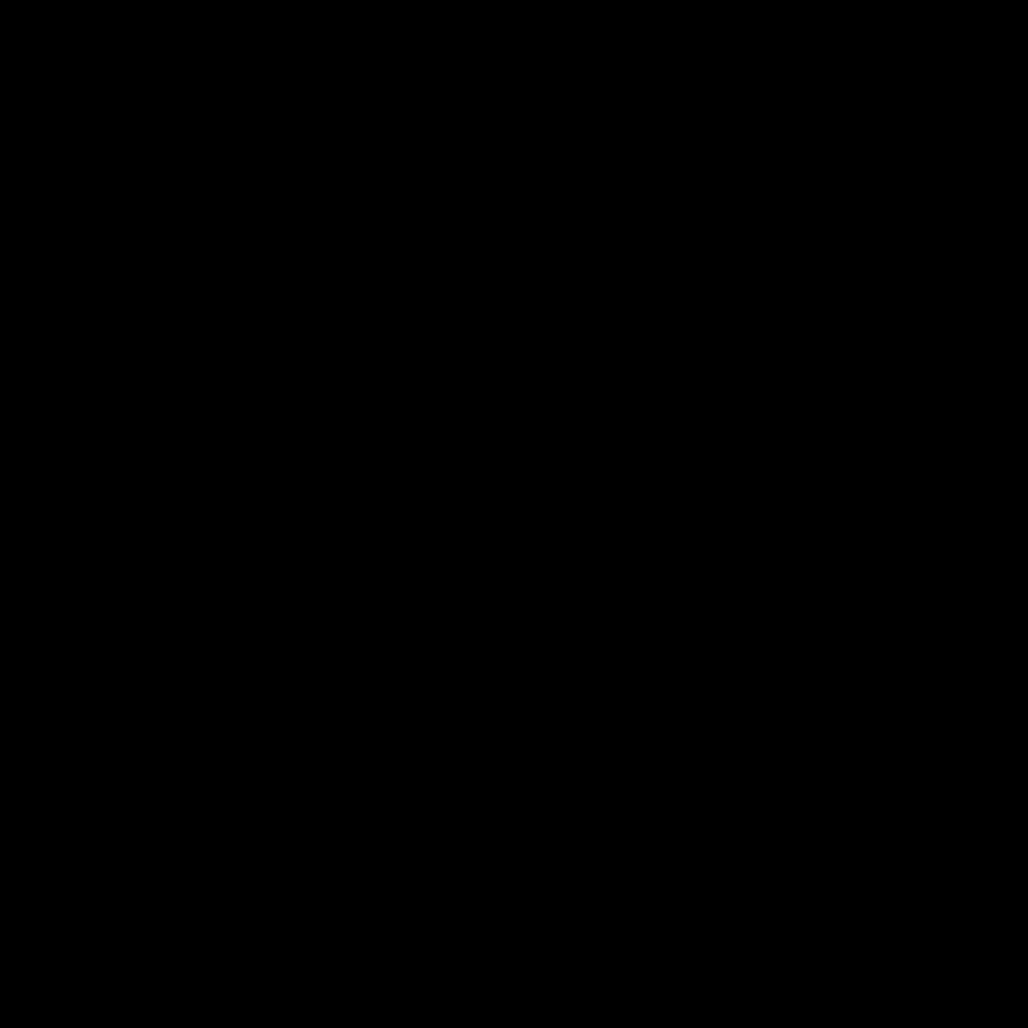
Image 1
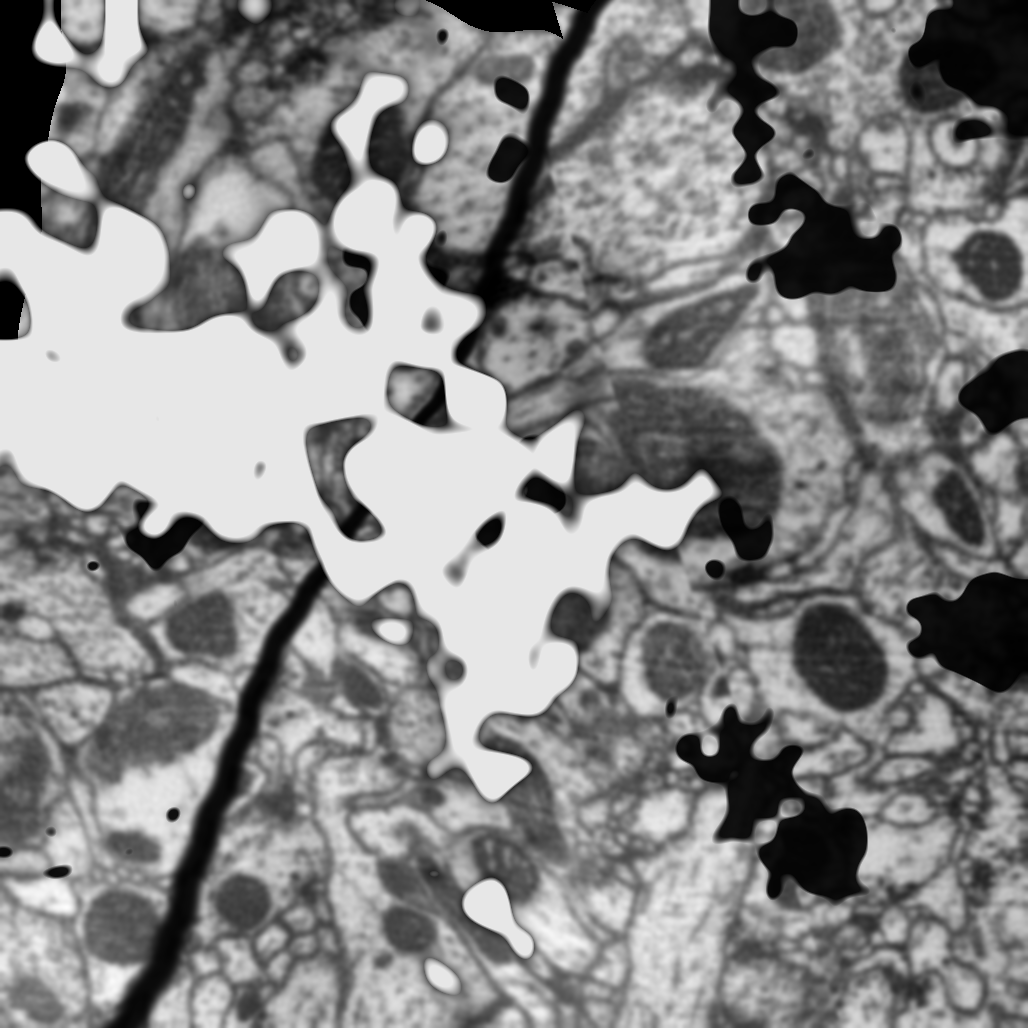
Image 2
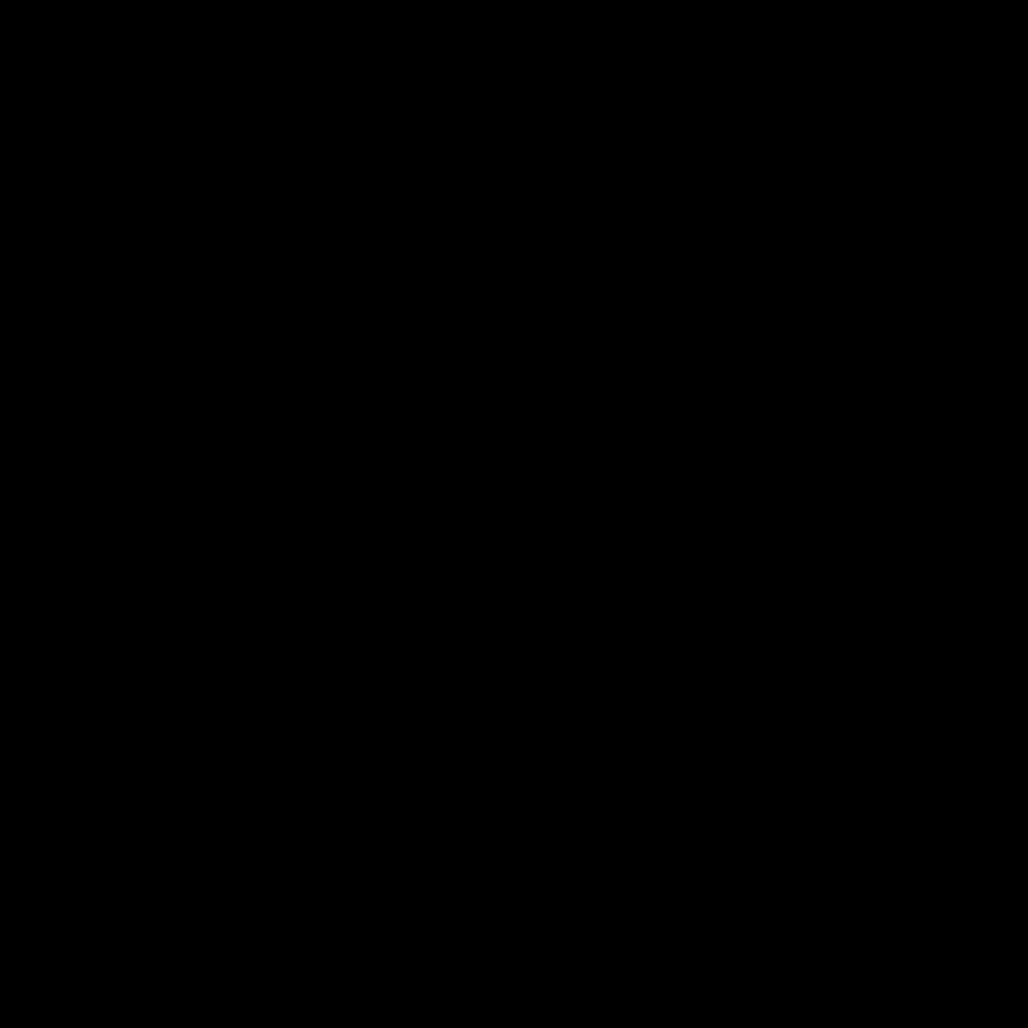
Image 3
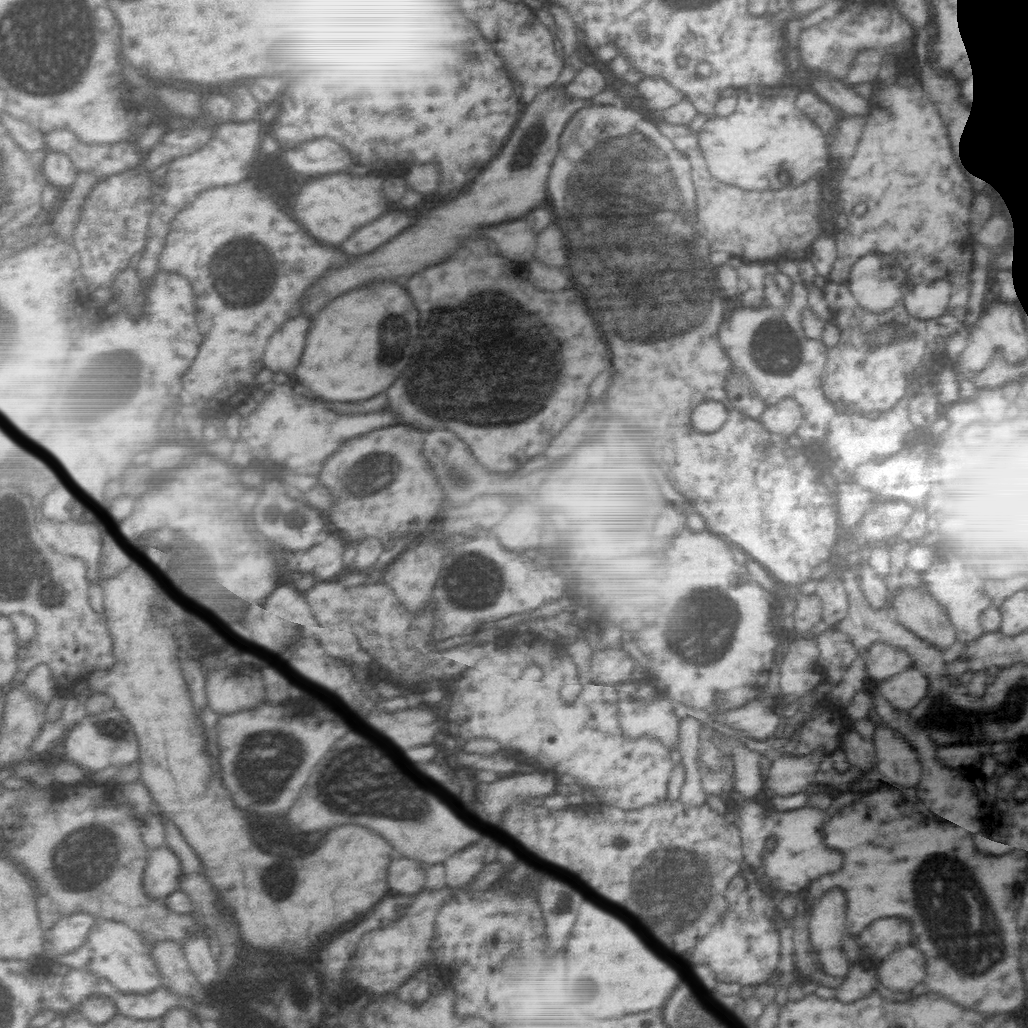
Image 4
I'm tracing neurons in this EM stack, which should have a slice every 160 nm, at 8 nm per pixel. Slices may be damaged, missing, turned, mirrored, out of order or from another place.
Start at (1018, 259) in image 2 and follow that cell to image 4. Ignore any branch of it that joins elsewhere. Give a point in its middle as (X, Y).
(766, 145)

